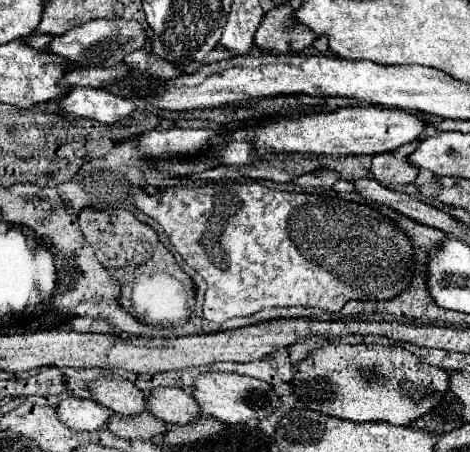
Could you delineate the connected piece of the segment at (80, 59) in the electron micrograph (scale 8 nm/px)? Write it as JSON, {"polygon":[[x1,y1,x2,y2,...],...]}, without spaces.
{"polygon":[[95,19,81,27,67,31,61,37,55,37,49,49,65,59,67,72,82,67,111,67,125,59,125,55,143,49,147,43,147,33,135,19]]}

